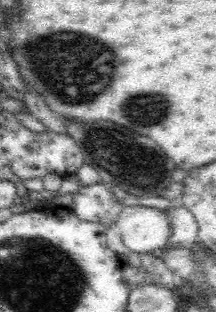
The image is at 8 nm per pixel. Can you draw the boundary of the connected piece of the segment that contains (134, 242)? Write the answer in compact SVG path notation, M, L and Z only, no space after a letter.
M123 206L114 220L126 253L151 252L165 248L170 235L170 222L165 210L145 206Z

